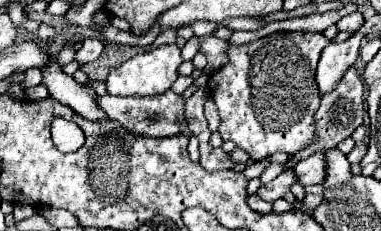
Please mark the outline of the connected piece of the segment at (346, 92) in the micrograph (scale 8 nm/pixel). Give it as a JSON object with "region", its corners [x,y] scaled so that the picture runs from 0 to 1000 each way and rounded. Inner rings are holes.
{"region":[[[919,286],[908,303],[908,320],[898,329],[898,346],[882,364],[882,381],[861,407],[845,407],[845,424],[840,424],[840,468],[824,494],[829,589],[835,589],[835,606],[824,615],[824,641],[803,641],[803,649],[782,658],[782,675],[761,684],[756,727],[766,727],[782,693],[793,693],[793,684],[803,684],[803,675],[814,675],[845,641],[882,641],[887,615],[924,589],[924,571],[950,537],[950,502],[955,502],[955,364],[945,346],[934,286]]]}

